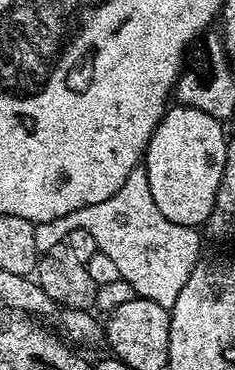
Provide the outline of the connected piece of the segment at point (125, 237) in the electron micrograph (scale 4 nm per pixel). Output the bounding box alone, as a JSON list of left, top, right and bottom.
[34,164,202,310]

